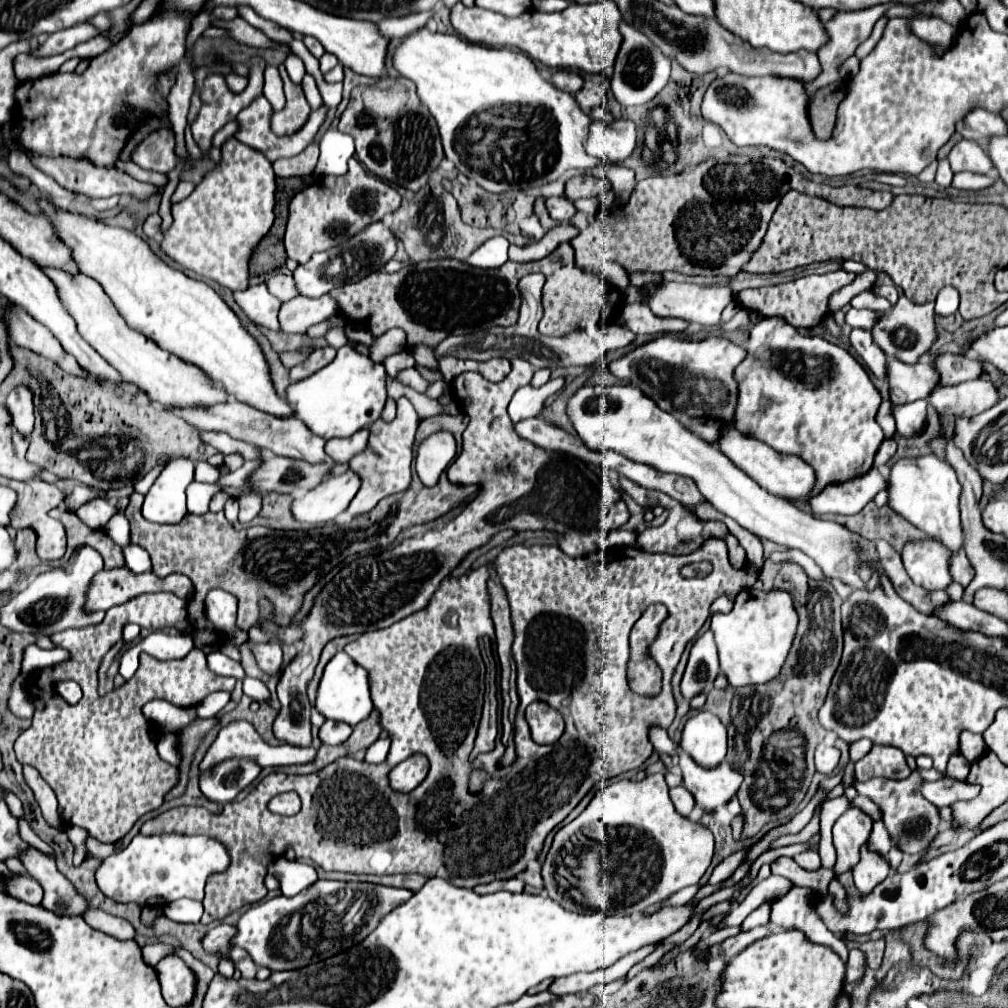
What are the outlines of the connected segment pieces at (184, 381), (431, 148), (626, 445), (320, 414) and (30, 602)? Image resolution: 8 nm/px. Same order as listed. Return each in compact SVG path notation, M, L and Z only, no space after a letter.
M43 267L43 273L53 281L63 307L75 319L77 331L81 333L81 337L109 365L113 365L125 381L129 381L129 383L137 385L141 391L145 391L153 405L209 407L209 405L227 401L225 389L221 389L217 383L213 383L201 369L181 361L179 357L175 357L169 351L163 351L157 343L153 343L145 335L131 329L127 325L127 321L117 313L117 307L109 301L107 293L101 289L101 285L97 281L93 281L85 273L77 273L71 277L71 273L67 273L63 269Z
M368 86L357 87L351 91L349 105L345 107L339 119L339 131L355 139L357 159L371 175L397 183L399 187L419 191L427 183L431 171L435 171L441 159L445 157L435 119L431 117L429 109L425 109L417 101L415 93L411 93L399 119L383 119L365 109L361 96L365 87Z
M583 385L569 397L565 411L585 447L615 451L633 461L647 463L657 471L691 477L715 509L729 515L757 537L803 551L827 577L837 577L855 589L873 589L873 585L877 585L877 575L867 585L855 575L857 559L877 565L873 543L839 523L819 519L813 513L797 509L791 501L767 493L757 485L757 481L737 469L715 445L703 441L685 429L673 415L659 409L653 399L641 393L641 389L633 385Z
M353 345L337 349L337 357L325 369L287 387L287 403L293 417L303 421L311 433L331 437L351 437L355 431L375 423L387 401L385 367L373 363L367 355L353 351Z
M79 547L63 567L33 577L23 591L13 595L9 605L1 609L1 623L9 625L11 629L19 629L21 633L41 633L45 637L51 637L53 633L65 629L83 629L87 625L97 625L103 619L103 613L85 613L85 599L91 579L95 577L95 573L103 571L103 567L103 557L93 547Z

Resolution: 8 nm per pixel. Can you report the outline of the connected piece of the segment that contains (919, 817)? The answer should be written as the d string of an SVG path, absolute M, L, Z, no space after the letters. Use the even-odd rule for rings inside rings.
M911 773L911 777L907 777L903 781L885 779L885 777L875 777L869 781L855 781L857 793L869 797L871 801L875 801L881 807L885 827L887 827L889 835L895 839L895 845L903 853L921 851L937 835L937 825L939 825L937 807L933 803L929 803L925 797L921 797L919 793L915 793L915 787L919 783L921 783L921 777L917 773Z

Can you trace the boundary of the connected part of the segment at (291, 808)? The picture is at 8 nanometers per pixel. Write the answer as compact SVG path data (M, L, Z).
M293 792L277 795L269 801L269 811L277 815L295 815L300 809L300 797Z

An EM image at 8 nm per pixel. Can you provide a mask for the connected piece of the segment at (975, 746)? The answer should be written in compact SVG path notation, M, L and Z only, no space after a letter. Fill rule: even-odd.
M961 731L959 733L959 751L967 761L977 761L979 757L983 757L983 753L987 751L987 745L983 745L983 737L971 731Z

